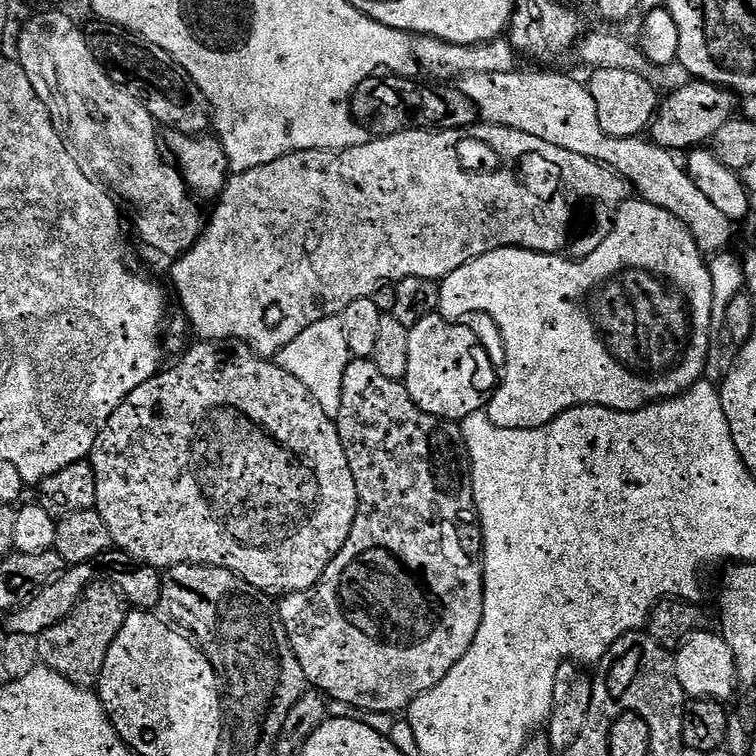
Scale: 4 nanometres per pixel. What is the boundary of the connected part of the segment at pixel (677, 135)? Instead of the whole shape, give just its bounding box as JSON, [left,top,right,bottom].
[650,78,738,150]

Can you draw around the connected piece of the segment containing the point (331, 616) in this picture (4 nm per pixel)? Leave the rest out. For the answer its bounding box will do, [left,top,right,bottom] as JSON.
[279,358,484,712]

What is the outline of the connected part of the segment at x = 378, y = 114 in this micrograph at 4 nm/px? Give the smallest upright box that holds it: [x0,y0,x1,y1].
[352,74,481,137]

